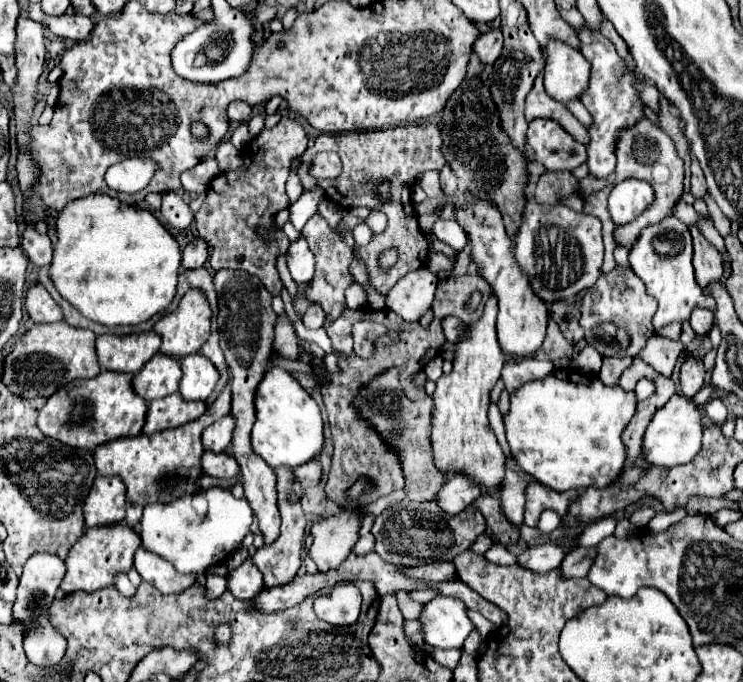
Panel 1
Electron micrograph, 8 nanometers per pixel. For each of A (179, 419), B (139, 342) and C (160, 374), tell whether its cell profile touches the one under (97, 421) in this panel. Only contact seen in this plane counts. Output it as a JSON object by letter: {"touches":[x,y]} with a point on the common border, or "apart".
{"A":{"touches":[145,417]},"B":{"touches":[117,371]},"C":{"touches":[135,391]}}

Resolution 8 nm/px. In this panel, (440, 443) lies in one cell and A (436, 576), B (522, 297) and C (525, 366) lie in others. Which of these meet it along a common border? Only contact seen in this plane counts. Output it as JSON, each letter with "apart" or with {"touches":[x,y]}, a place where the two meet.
{"A":"apart","B":{"touches":[495,326]},"C":{"touches":[502,368]}}

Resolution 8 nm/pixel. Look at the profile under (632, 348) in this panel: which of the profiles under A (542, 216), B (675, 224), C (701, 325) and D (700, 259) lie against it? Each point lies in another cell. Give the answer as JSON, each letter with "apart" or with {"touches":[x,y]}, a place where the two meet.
{"A":{"touches":[594,282]},"B":{"touches":[647,294]},"C":"apart","D":"apart"}

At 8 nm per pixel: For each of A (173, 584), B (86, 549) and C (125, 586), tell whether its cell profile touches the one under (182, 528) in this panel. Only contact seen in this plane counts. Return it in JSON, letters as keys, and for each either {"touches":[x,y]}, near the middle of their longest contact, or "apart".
{"A":{"touches":[164,559]},"B":{"touches":[139,536]},"C":"apart"}

